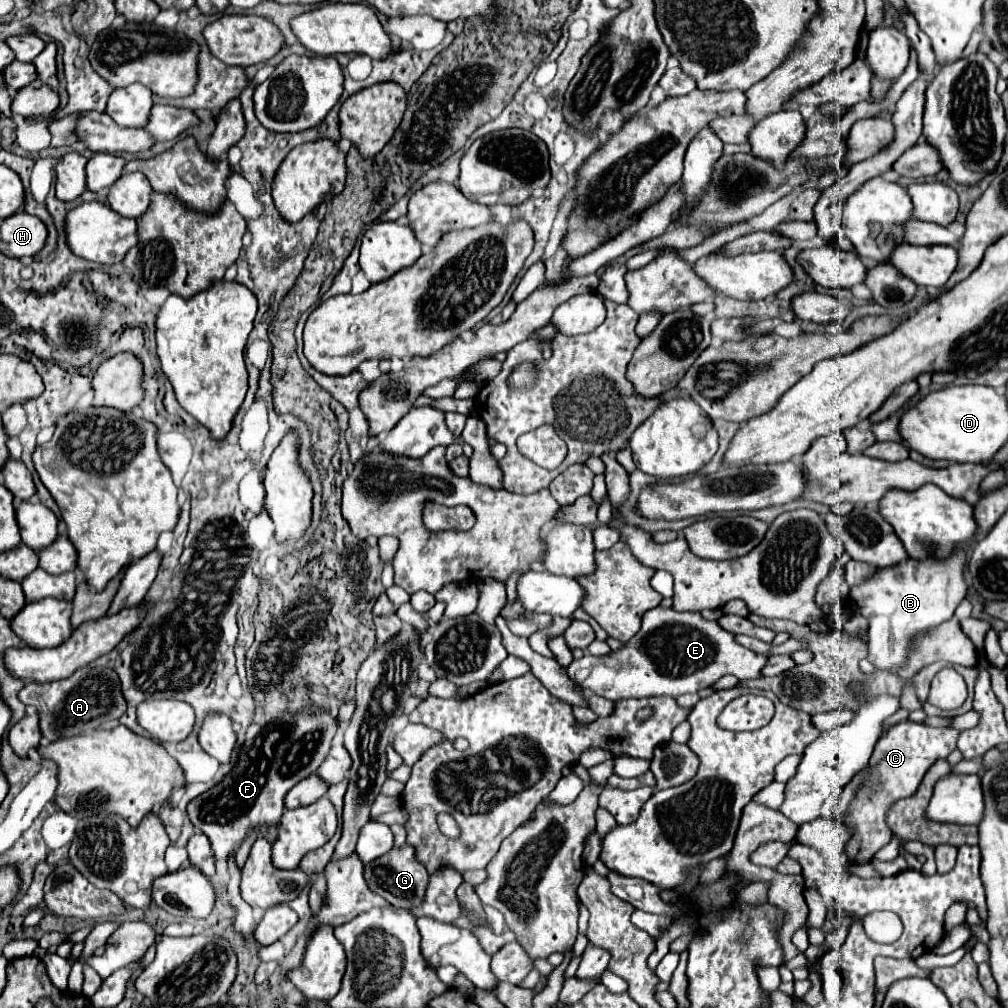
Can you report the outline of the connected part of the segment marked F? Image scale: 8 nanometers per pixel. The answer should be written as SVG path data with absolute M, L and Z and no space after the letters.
M308 705L296 715L284 715L268 723L254 739L244 741L232 771L218 785L188 803L188 819L210 839L216 859L226 861L250 829L280 821L286 793L298 781L316 773L328 755L336 731L338 721L334 717L318 705Z

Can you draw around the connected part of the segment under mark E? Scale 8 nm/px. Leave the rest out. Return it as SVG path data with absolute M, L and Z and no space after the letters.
M658 605L646 611L640 631L624 649L612 651L606 657L584 655L582 659L574 659L568 667L568 675L580 687L618 701L628 697L678 697L682 693L696 693L712 687L726 673L748 681L760 677L764 665L766 655L738 645L734 635L724 631L716 621L706 621L700 613L678 613Z

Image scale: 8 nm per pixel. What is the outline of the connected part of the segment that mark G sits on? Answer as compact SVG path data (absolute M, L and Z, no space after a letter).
M404 843L402 847L392 847L386 855L368 863L364 867L364 879L376 895L384 897L394 907L410 909L410 907L418 907L424 899L424 891L426 891L426 883L428 883L428 871L416 859L416 849L408 843Z

